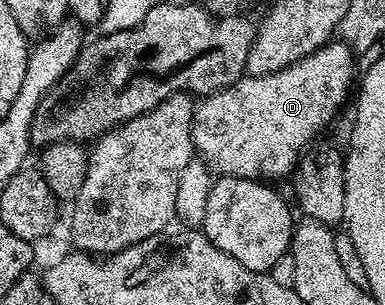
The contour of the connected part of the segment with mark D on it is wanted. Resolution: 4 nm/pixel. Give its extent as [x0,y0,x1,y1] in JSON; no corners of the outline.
[192,40,357,180]

